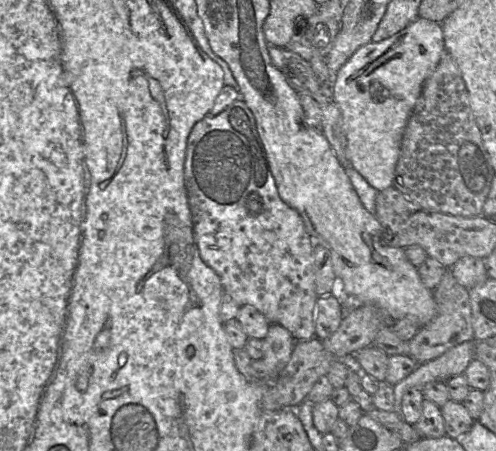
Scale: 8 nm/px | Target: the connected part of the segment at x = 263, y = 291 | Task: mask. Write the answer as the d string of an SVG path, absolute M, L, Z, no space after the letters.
M237 99L218 115L207 115L194 125L187 138L184 175L188 203L192 215L195 242L202 260L219 275L224 289L224 295L231 296L240 307L244 305L254 306L271 324L279 324L289 330L296 341L306 341L315 337L316 302L318 298L315 292L314 277L313 250L315 243L308 233L298 211L281 199L270 169L266 150L257 130L255 116L243 99Z

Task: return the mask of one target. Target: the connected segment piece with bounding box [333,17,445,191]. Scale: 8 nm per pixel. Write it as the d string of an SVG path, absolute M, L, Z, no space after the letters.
M419 17L395 35L361 46L335 76L333 98L342 115L346 156L350 165L377 191L394 185L395 169L409 118L421 95L425 80L435 70L444 52L440 23Z

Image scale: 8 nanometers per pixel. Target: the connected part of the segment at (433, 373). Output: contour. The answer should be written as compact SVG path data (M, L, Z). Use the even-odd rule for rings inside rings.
M476 340L457 345L434 360L418 365L405 379L393 386L394 412L402 417L402 398L411 388L423 388L430 382L446 382L449 378L464 373L475 358Z

